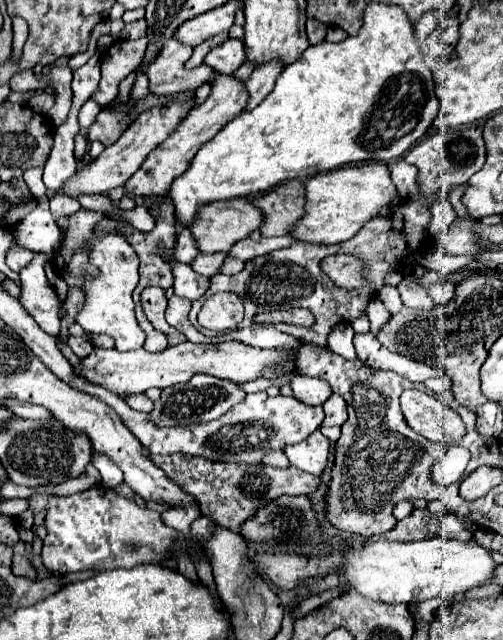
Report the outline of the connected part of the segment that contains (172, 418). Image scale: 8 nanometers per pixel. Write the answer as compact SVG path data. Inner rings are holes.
M196 375L184 385L174 385L172 389L164 389L160 399L154 401L154 409L148 417L156 427L176 427L176 425L192 425L200 421L214 421L224 415L232 405L244 399L244 391L238 389L234 381L222 381L210 375Z

